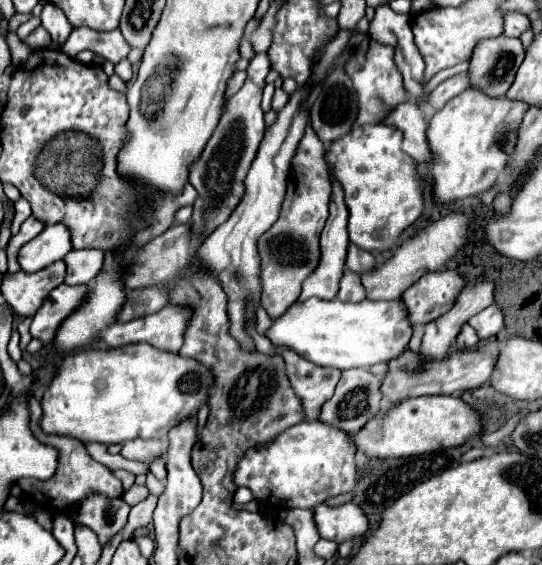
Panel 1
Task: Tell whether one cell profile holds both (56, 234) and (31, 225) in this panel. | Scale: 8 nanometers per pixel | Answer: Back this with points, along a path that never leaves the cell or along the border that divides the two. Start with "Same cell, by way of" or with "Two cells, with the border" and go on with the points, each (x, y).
Two cells, with the border (16, 266), (16, 259), (20, 248), (30, 242), (32, 238), (36, 238), (38, 234), (41, 234), (44, 231), (45, 225)

